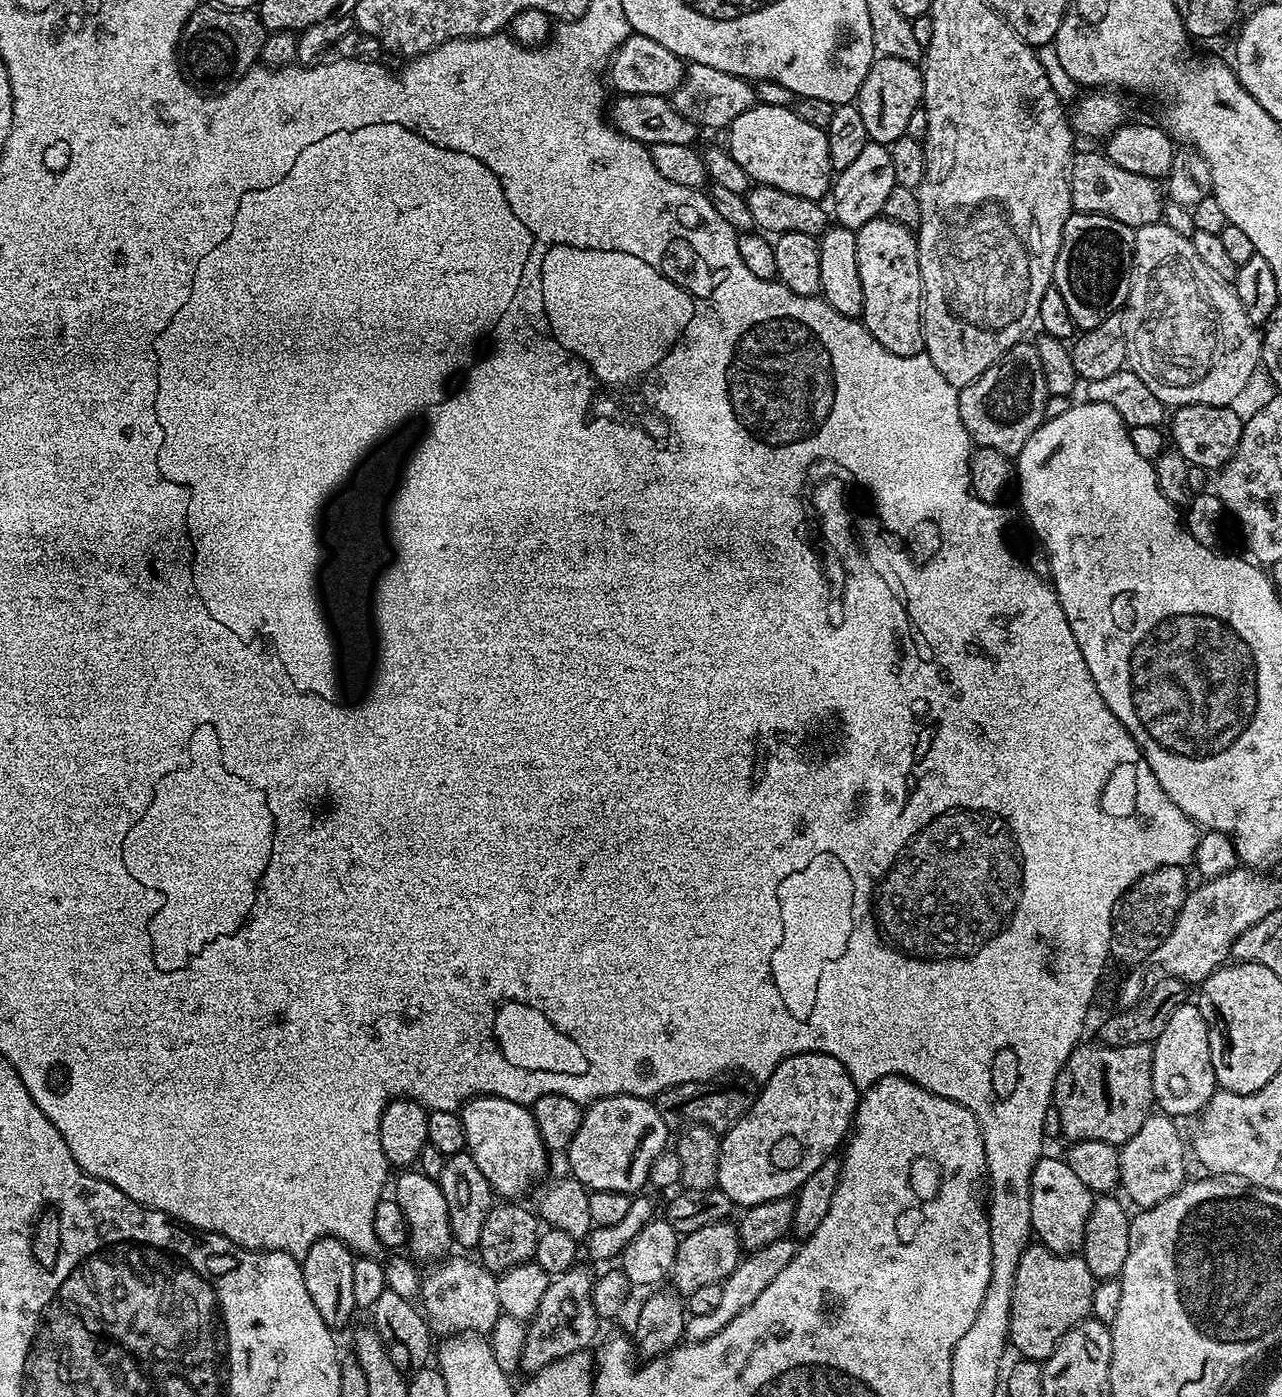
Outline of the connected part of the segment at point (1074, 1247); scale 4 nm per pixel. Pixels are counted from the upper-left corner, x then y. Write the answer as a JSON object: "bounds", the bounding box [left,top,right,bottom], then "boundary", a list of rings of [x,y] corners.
{"bounds":[1028,1155,1094,1256],"boundary":[[[1045,1155],[1037,1160],[1028,1183],[1030,1186],[1030,1222],[1032,1223],[1032,1230],[1035,1239],[1039,1243],[1044,1244],[1059,1256],[1076,1254],[1084,1247],[1086,1222],[1090,1218],[1094,1193],[1086,1186],[1082,1186],[1082,1182],[1074,1175],[1074,1170],[1070,1170],[1067,1159],[1060,1158],[1060,1160],[1055,1160],[1054,1157],[1047,1156]]]}

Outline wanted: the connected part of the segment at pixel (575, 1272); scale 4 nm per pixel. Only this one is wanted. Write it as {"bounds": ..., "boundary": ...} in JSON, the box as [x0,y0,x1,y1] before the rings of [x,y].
{"bounds":[521,1266,602,1374],"boundary":[[[577,1266],[564,1272],[561,1276],[549,1279],[546,1294],[542,1294],[542,1306],[533,1314],[532,1319],[527,1321],[526,1327],[526,1350],[522,1350],[521,1369],[531,1374],[550,1366],[550,1362],[558,1362],[575,1352],[582,1352],[591,1349],[592,1343],[596,1340],[596,1331],[602,1327],[601,1321],[592,1309],[592,1282],[593,1273],[588,1273],[583,1266]]]}

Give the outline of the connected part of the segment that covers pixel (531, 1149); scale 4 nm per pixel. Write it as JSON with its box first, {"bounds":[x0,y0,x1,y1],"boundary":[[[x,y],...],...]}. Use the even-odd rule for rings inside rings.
{"bounds":[459,1096,550,1198],"boundary":[[[473,1096],[464,1101],[459,1109],[462,1126],[466,1130],[466,1151],[474,1158],[478,1170],[488,1179],[493,1193],[500,1198],[524,1198],[532,1188],[532,1183],[548,1168],[550,1153],[538,1134],[538,1126],[534,1122],[531,1111],[518,1102],[510,1102],[497,1096]]]}

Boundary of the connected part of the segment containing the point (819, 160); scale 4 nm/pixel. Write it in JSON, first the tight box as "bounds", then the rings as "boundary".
{"bounds":[726,103,834,201],"boundary":[[[757,103],[755,108],[746,110],[746,114],[738,114],[734,122],[726,130],[726,147],[728,152],[746,170],[749,181],[756,184],[769,184],[778,190],[786,190],[786,194],[798,194],[802,198],[823,201],[833,187],[834,169],[830,162],[828,149],[828,133],[818,126],[810,126],[810,122],[802,122],[791,107],[766,105]]]}

